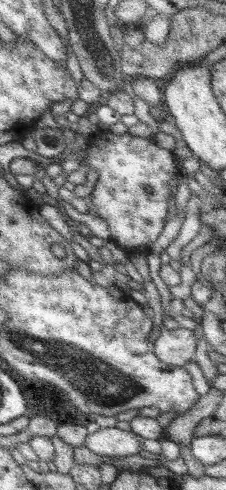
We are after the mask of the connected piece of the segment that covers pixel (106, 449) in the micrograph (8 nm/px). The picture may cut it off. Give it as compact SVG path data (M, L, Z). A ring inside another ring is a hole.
M116 426L100 428L88 434L84 447L88 447L96 455L106 457L128 457L139 454L142 449L138 435L131 431L120 430Z

